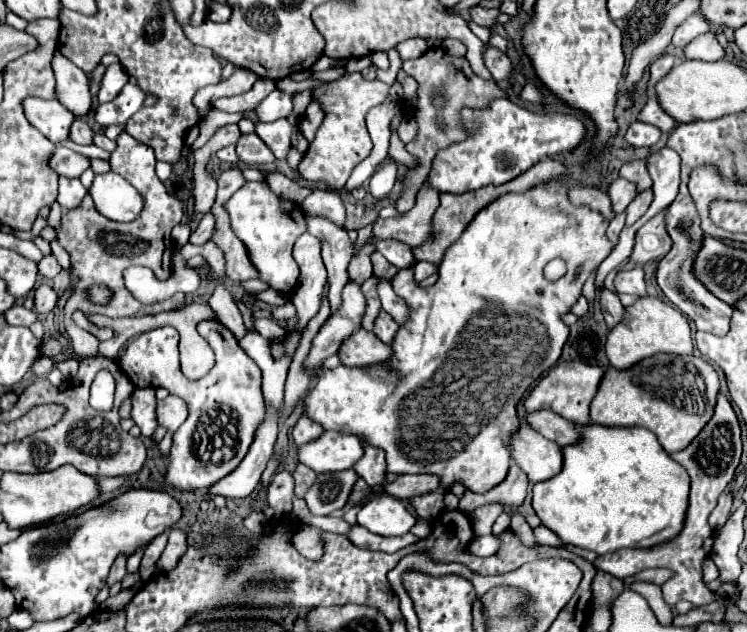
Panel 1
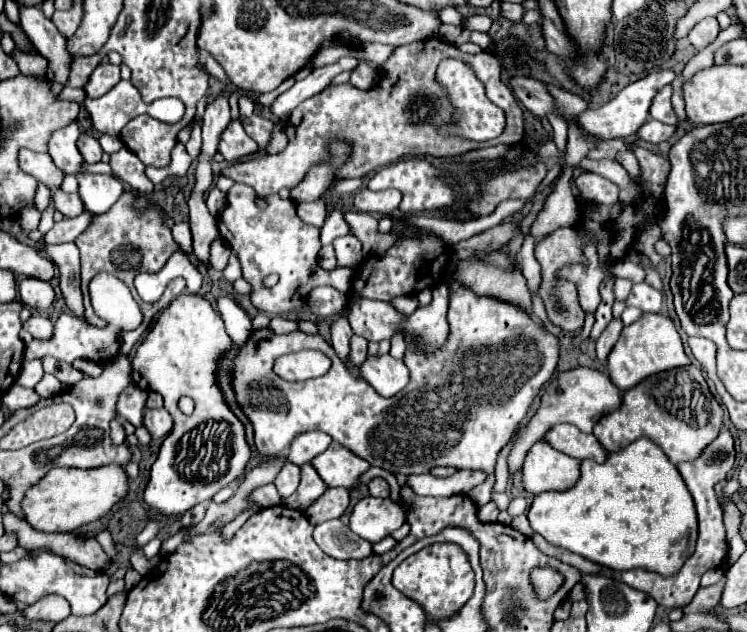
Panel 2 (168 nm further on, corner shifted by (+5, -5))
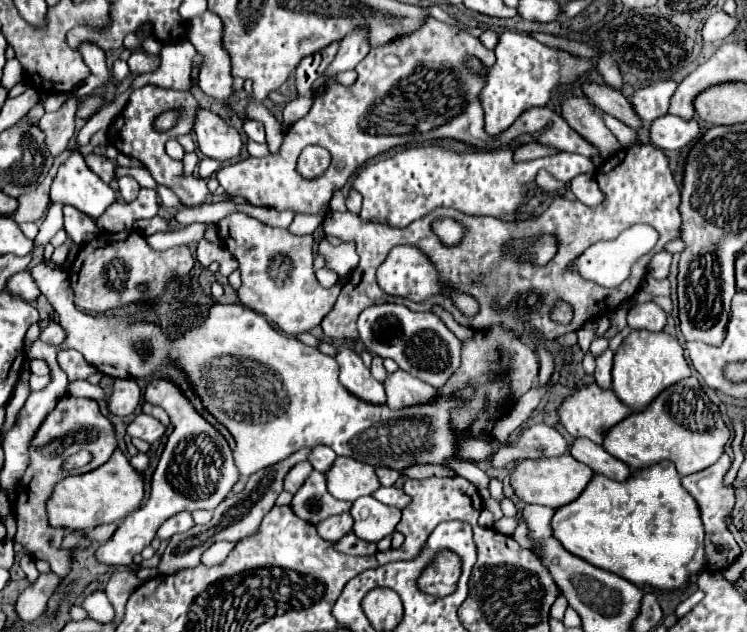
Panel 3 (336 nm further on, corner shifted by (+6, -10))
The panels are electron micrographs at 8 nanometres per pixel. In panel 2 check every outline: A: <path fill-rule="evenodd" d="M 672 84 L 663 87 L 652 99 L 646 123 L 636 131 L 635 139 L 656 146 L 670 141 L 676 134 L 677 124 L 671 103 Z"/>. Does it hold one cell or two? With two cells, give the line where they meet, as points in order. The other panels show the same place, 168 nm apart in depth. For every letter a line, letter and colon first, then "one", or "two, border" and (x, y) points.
A: two, border (649, 119), (654, 119), (667, 125), (676, 125)

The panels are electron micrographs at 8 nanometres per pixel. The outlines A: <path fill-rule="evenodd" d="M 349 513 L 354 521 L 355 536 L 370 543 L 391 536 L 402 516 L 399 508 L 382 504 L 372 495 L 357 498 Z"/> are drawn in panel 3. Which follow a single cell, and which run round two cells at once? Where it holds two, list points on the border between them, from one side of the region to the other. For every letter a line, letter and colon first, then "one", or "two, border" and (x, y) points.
A: one

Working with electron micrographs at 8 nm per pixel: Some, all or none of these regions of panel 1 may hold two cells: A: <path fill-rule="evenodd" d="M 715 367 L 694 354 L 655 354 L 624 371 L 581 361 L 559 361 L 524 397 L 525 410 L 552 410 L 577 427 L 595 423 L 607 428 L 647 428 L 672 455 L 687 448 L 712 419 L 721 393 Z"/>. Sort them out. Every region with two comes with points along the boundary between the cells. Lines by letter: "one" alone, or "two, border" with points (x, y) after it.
A: two, border (608, 368), (604, 372), (589, 406), (589, 415), (593, 422)

